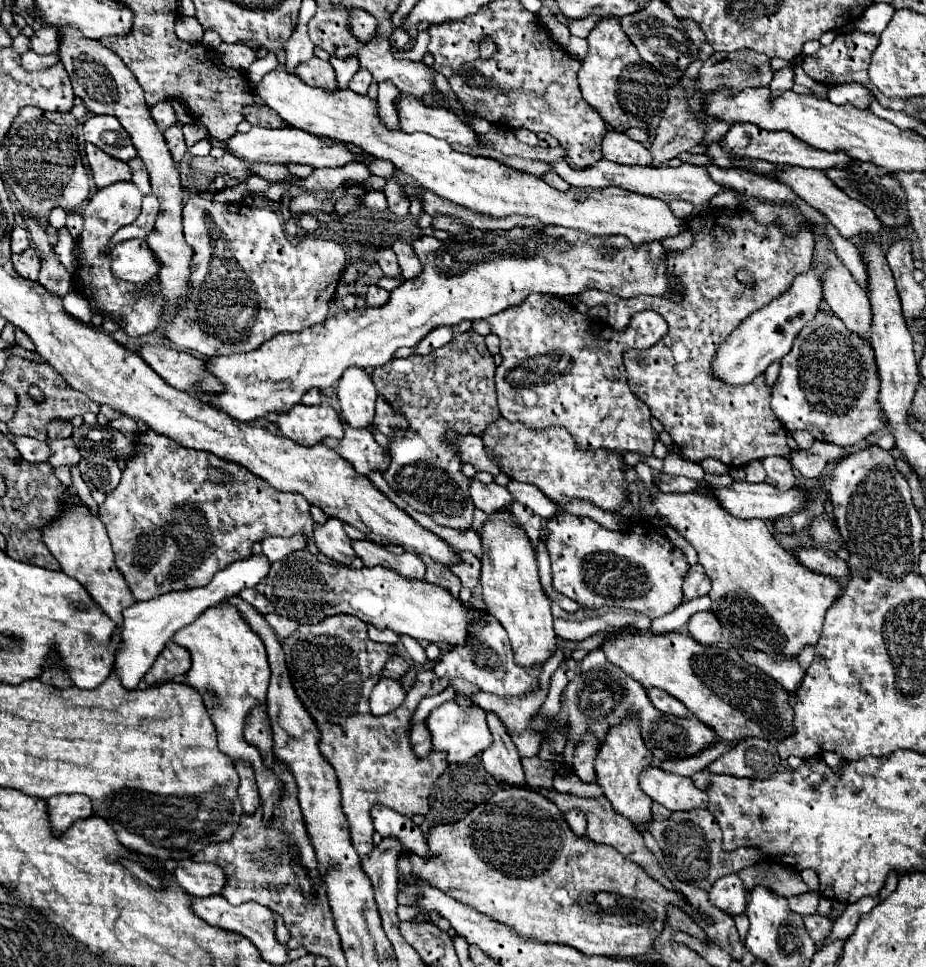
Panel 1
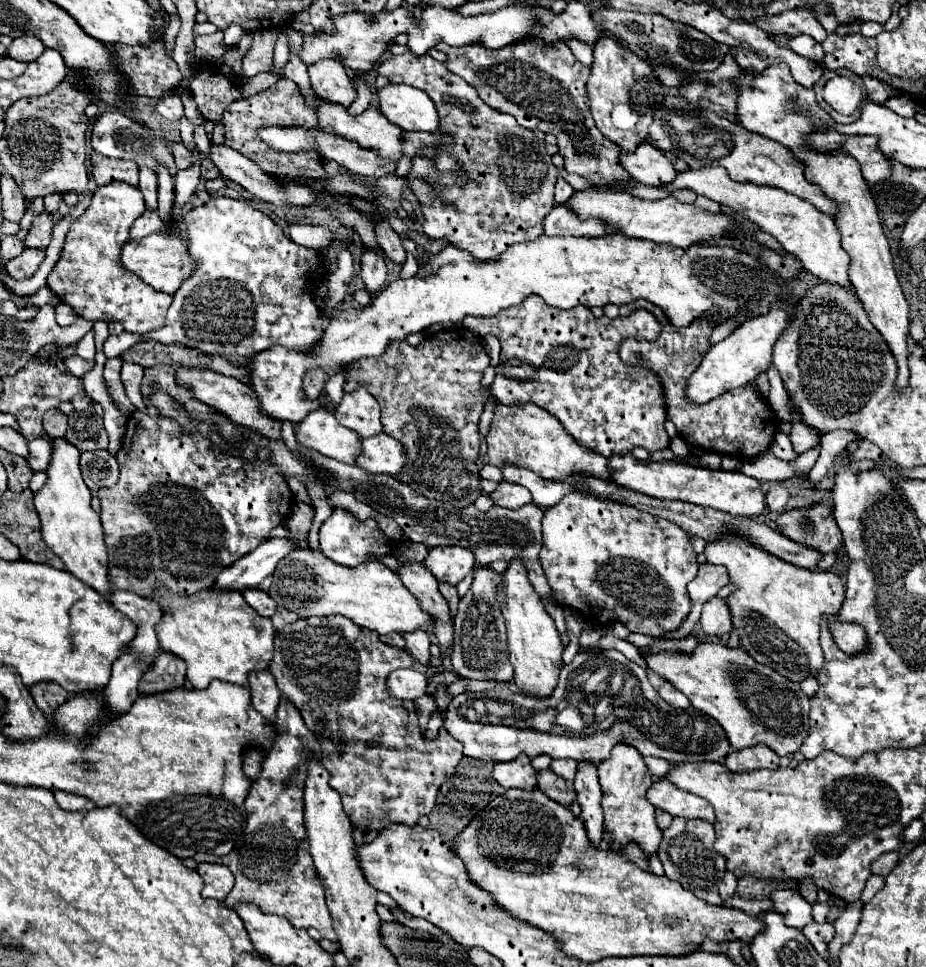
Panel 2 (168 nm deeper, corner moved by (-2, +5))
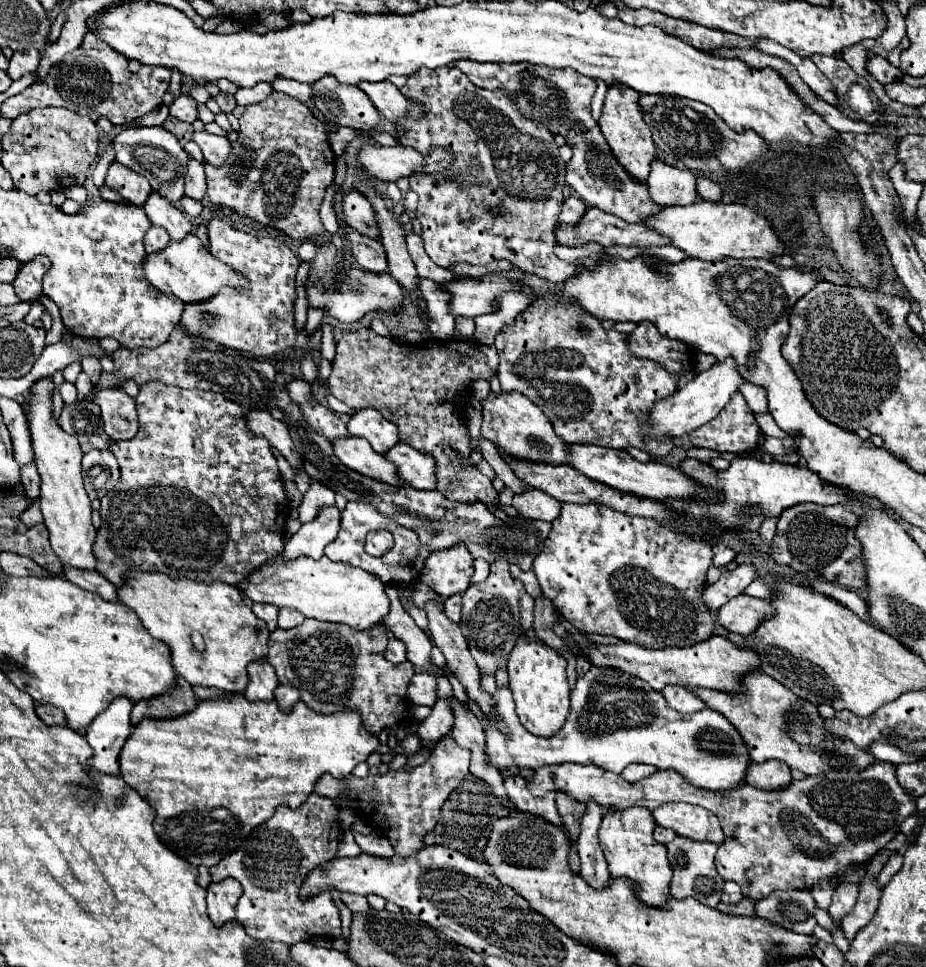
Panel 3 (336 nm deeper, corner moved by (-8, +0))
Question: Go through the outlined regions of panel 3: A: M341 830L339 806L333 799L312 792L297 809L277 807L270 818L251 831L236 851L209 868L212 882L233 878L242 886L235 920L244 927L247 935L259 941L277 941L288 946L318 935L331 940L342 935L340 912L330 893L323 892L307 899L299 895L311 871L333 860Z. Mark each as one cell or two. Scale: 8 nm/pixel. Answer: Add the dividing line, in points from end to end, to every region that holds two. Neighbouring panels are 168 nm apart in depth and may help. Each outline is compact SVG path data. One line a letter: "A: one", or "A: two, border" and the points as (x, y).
A: one

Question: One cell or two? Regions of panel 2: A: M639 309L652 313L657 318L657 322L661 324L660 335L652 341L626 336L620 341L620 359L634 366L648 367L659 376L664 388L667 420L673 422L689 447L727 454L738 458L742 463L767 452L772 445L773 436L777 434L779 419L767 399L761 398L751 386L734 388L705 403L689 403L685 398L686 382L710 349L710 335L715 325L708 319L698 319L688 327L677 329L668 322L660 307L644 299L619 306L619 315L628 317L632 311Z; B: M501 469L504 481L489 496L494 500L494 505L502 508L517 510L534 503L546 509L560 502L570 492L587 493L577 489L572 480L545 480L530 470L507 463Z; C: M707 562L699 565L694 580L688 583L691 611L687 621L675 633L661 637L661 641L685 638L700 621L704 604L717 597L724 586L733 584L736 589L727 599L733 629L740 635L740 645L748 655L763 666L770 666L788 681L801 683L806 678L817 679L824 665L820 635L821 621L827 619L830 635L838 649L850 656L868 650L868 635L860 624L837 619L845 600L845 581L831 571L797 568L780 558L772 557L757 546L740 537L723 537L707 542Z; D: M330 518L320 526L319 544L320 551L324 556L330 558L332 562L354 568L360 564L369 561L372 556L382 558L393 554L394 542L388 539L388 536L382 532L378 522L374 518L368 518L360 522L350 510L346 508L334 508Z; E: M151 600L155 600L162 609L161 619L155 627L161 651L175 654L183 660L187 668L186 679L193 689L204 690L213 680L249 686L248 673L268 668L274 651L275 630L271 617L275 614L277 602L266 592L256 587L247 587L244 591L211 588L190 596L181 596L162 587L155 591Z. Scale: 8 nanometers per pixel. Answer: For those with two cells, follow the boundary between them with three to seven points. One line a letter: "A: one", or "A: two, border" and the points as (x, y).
A: one
B: two, border (503, 482), (507, 481), (522, 485), (529, 491), (533, 502)
C: two, border (707, 562), (721, 564), (727, 571), (729, 583)
D: one
E: two, border (242, 591), (243, 599), (258, 613), (270, 619)

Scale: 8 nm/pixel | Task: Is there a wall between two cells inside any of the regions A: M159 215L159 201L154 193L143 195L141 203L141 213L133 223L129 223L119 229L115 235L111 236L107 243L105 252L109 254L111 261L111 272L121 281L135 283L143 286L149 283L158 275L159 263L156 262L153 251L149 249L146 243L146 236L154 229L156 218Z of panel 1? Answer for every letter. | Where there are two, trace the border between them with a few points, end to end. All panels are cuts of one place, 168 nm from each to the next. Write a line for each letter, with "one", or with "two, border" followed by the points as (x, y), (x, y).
A: two, border (144, 239), (137, 237), (122, 240), (108, 253)

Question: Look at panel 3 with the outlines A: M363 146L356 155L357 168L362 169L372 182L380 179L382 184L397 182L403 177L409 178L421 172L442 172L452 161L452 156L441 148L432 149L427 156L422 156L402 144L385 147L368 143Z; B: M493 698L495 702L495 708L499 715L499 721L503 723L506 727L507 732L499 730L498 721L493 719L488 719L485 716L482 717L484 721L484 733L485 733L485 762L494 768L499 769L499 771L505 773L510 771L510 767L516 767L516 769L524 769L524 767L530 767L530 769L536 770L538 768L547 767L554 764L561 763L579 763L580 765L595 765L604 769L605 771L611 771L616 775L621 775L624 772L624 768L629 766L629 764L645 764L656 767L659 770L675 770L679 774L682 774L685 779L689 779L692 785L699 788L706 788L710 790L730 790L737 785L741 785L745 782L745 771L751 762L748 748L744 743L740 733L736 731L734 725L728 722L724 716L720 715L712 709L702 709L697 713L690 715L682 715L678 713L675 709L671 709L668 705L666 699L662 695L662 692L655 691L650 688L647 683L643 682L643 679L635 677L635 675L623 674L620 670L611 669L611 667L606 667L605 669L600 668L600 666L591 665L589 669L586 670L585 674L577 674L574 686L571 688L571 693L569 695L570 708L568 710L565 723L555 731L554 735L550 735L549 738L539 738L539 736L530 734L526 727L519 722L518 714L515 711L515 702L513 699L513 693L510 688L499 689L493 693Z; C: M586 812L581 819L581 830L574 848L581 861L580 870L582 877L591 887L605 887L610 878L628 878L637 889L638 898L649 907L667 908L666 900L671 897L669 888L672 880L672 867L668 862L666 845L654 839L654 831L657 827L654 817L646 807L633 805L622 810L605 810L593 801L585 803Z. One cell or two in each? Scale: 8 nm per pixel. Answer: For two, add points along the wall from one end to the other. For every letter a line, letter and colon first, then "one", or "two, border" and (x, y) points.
A: one
B: one
C: two, border (605, 810), (602, 813), (598, 826), (598, 840), (611, 877)

